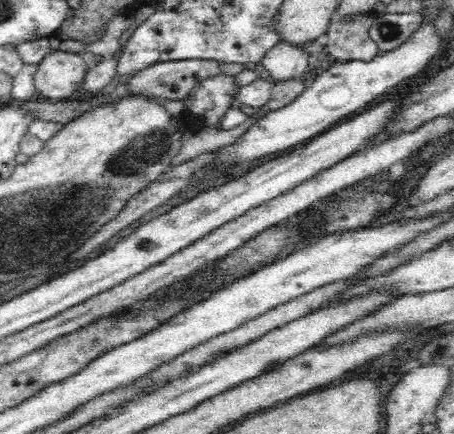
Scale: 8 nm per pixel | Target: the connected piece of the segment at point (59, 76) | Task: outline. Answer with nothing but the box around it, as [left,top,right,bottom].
[34,52,88,101]

